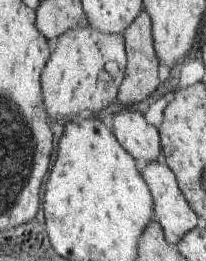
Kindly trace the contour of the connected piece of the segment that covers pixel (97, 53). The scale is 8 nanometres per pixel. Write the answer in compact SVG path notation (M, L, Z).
M91 24L77 27L65 32L63 36L53 42L52 55L46 64L42 75L42 87L44 88L44 99L51 120L60 118L64 123L77 118L83 114L95 114L99 110L105 110L118 100L120 86L126 77L128 52L126 38L122 34L104 33L93 28Z

